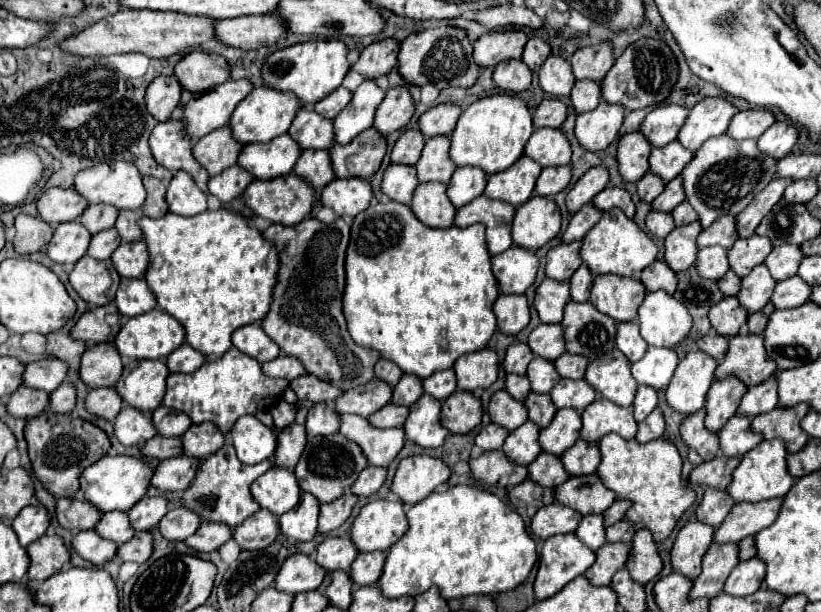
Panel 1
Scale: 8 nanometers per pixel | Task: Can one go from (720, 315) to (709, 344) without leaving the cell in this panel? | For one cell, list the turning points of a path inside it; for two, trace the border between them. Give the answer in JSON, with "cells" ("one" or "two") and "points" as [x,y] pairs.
{"cells":"two","points":[[713,331],[717,332],[719,335],[726,335],[730,338]]}

